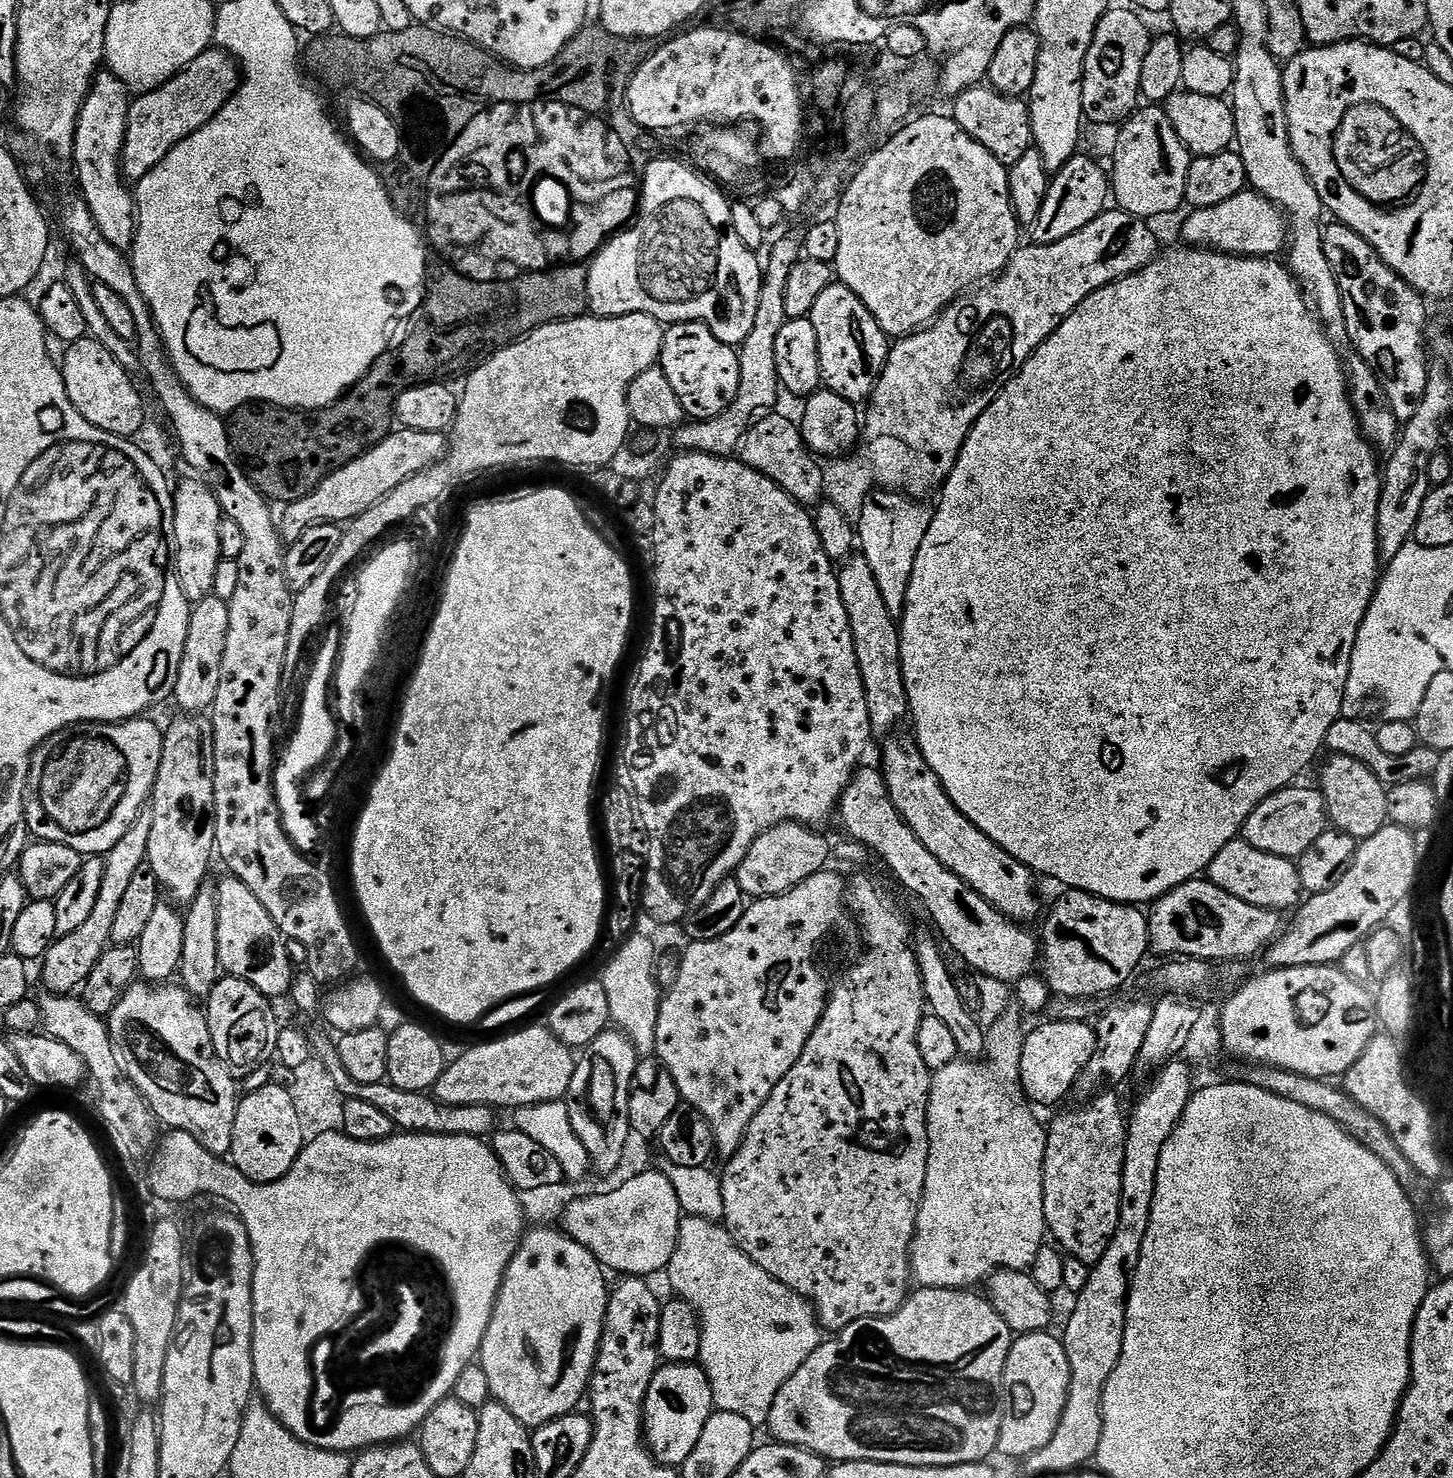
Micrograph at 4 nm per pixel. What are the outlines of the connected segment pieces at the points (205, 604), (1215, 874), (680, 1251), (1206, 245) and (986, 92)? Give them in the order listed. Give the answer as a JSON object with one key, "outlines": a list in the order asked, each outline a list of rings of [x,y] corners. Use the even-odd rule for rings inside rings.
{"outlines":[[[[211,595],[205,600],[195,601],[174,689],[174,701],[176,700],[181,713],[204,714],[211,709],[218,694],[218,682],[222,682],[222,654],[226,654],[226,634],[229,626],[227,600]]],[[[1243,838],[1232,840],[1214,854],[1214,862],[1210,862],[1206,876],[1222,890],[1234,894],[1234,898],[1242,898],[1242,902],[1250,902],[1259,908],[1292,910],[1302,900],[1302,889],[1295,863],[1284,856],[1254,850],[1254,846],[1247,844]]],[[[684,1216],[681,1219],[674,1258],[670,1258],[666,1269],[667,1276],[676,1291],[673,1293],[688,1303],[700,1319],[698,1363],[710,1382],[715,1411],[739,1414],[754,1426],[767,1425],[770,1406],[774,1406],[778,1390],[782,1390],[782,1386],[786,1386],[786,1382],[798,1374],[798,1366],[802,1366],[802,1362],[806,1362],[806,1358],[810,1358],[810,1354],[814,1354],[822,1342],[820,1321],[811,1304],[766,1274],[758,1262],[746,1258],[727,1228],[715,1220],[697,1216]]],[[[1245,190],[1218,202],[1218,206],[1198,208],[1187,213],[1184,220],[1185,245],[1222,252],[1225,256],[1249,258],[1276,258],[1286,248],[1286,220],[1279,208],[1271,204],[1263,194]],[[1284,219],[1284,220],[1283,220]]],[[[977,86],[961,92],[953,104],[956,105],[950,109],[950,115],[958,127],[1005,166],[1018,162],[1018,158],[1022,158],[1022,154],[1033,147],[1032,131],[1028,125],[1028,105],[1023,99],[1001,96],[990,86]]]]}

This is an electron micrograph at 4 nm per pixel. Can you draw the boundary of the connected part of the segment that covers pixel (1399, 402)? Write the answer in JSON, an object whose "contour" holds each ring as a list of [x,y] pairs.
{"contour":[[[1332,222],[1323,229],[1322,250],[1326,254],[1326,262],[1330,262],[1330,270],[1334,270],[1334,278],[1340,287],[1342,310],[1346,318],[1348,339],[1355,355],[1360,356],[1374,371],[1388,395],[1388,405],[1392,407],[1397,421],[1407,421],[1417,406],[1424,400],[1424,392],[1428,389],[1430,367],[1429,353],[1426,351],[1426,325],[1429,323],[1428,308],[1425,297],[1410,287],[1392,269],[1391,263],[1380,257],[1377,245],[1372,245],[1365,233],[1353,225]]]}

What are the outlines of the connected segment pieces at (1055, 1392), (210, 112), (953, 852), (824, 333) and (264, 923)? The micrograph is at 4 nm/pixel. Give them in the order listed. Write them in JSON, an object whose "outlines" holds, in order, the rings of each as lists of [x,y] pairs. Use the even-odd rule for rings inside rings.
{"outlines":[[[[1051,1331],[1025,1332],[1017,1335],[1012,1342],[1012,1349],[1006,1358],[1006,1370],[1004,1371],[1004,1382],[1002,1385],[1002,1430],[998,1434],[998,1452],[1004,1456],[1020,1456],[1027,1458],[1046,1442],[1058,1430],[1062,1410],[1066,1406],[1066,1398],[1070,1390],[1070,1362],[1066,1358],[1064,1341],[1059,1335],[1051,1336]]],[[[209,50],[204,52],[190,66],[186,66],[153,92],[137,95],[128,105],[126,138],[120,155],[120,171],[128,182],[138,182],[178,146],[190,134],[202,130],[221,112],[228,99],[240,87],[241,69],[231,55]],[[229,56],[229,57],[228,57]]],[[[897,731],[889,735],[884,744],[884,768],[882,775],[890,798],[898,810],[898,814],[918,834],[918,842],[946,866],[966,886],[970,886],[992,908],[997,908],[1002,915],[1015,920],[1017,924],[1027,925],[1036,915],[1039,917],[1040,900],[1036,897],[1036,880],[1031,868],[1026,867],[1018,858],[1006,854],[1002,846],[995,844],[974,822],[970,822],[954,806],[954,802],[946,794],[946,790],[938,782],[934,770],[926,762],[916,745],[915,735]]],[[[834,282],[814,302],[810,317],[814,334],[818,334],[818,358],[823,387],[834,394],[842,394],[851,404],[863,405],[884,372],[890,351],[889,337],[866,310],[866,306],[845,284]]],[[[224,874],[224,877],[218,880],[216,893],[218,894],[218,958],[221,969],[242,982],[250,982],[250,986],[254,986],[266,997],[287,997],[292,986],[294,965],[287,956],[286,938],[278,930],[274,918],[266,914],[266,906],[262,906],[262,902],[254,898],[254,893],[250,891],[250,886],[246,886],[246,882],[231,874]]]]}

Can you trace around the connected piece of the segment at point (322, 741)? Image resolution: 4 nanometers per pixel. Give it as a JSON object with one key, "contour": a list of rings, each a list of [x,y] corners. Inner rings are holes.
{"contour":[[[330,629],[316,656],[308,680],[304,686],[302,702],[298,704],[298,710],[304,714],[302,726],[294,726],[289,735],[289,740],[285,752],[277,761],[273,771],[273,788],[276,792],[276,802],[279,806],[281,820],[284,830],[291,838],[297,849],[305,854],[313,853],[318,846],[322,836],[321,829],[318,828],[315,817],[310,813],[307,803],[300,795],[300,783],[303,781],[306,772],[326,754],[330,742],[332,742],[332,722],[328,718],[328,712],[324,708],[324,698],[330,693],[333,683],[334,669],[340,652],[342,636],[336,629]]]}

